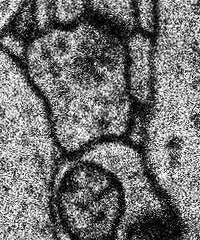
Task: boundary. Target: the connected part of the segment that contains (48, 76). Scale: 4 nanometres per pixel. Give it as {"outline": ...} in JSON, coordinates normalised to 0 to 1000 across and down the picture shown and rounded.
{"outline":[[[425,83],[375,92],[345,108],[285,108],[265,100],[245,125],[210,125],[165,138],[160,163],[140,175],[140,196],[110,221],[110,254],[130,317],[150,317],[150,350],[170,350],[170,367],[190,367],[190,400],[210,400],[210,417],[230,417],[230,467],[250,467],[250,517],[265,550],[480,550],[480,533],[550,533],[540,583],[575,575],[620,575],[635,542],[660,525],[660,458],[670,463],[670,429],[650,400],[650,363],[630,350],[630,217],[620,213],[620,179],[590,154],[575,158],[565,129],[535,104],[505,100],[480,83]]]}

